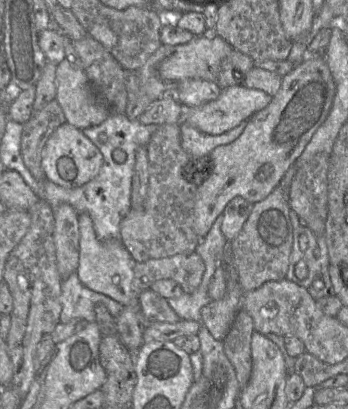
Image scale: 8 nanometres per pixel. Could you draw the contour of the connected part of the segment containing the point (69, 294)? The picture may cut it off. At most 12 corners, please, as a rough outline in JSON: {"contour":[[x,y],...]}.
{"contour":[[62,282],[60,322],[96,321],[95,306],[117,318],[124,306],[82,284]]}

